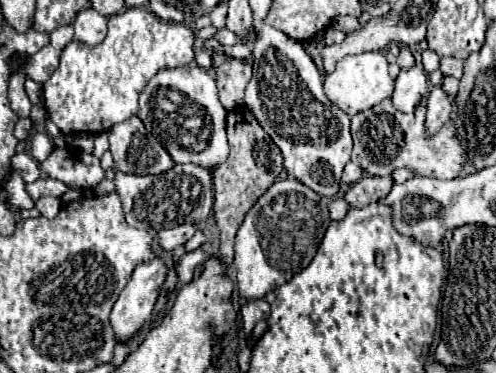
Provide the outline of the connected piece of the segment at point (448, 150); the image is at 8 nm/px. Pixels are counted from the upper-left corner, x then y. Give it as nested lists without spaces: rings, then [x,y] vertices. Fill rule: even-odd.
[[[391,99],[361,111],[351,117],[351,135],[353,135],[353,153],[359,159],[359,165],[367,175],[389,175],[393,169],[407,167],[415,175],[435,177],[435,179],[455,179],[459,177],[465,161],[465,137],[457,133],[455,123],[449,119],[433,137],[425,133],[425,113],[427,107],[421,103],[413,113],[401,113],[393,109]]]

